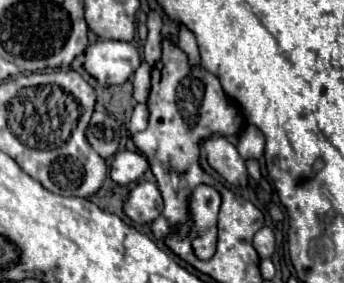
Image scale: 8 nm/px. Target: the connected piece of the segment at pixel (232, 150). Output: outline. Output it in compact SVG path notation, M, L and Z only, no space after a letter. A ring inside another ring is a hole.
M210 136L206 140L208 164L228 182L234 186L244 186L248 180L246 162L238 154L236 146L228 142L224 136Z

